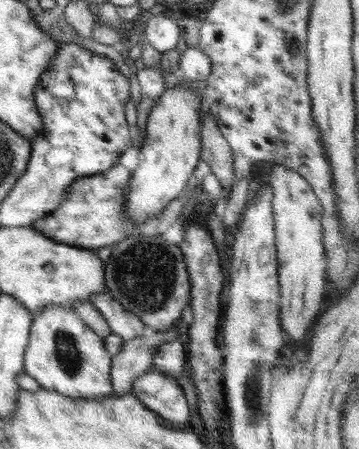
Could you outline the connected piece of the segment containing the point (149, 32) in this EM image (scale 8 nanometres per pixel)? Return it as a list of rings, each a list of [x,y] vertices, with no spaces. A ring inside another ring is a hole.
[[[164,13],[153,15],[146,21],[144,28],[145,40],[160,52],[174,50],[181,32],[176,23],[177,21],[168,18]]]

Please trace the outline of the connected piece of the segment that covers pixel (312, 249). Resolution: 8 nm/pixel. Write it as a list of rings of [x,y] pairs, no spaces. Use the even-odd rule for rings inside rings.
[[[278,164],[273,166],[269,179],[272,187],[273,219],[275,222],[276,260],[280,286],[279,321],[296,343],[306,344],[306,335],[322,312],[326,283],[326,252],[322,240],[323,209],[312,187],[298,172]]]

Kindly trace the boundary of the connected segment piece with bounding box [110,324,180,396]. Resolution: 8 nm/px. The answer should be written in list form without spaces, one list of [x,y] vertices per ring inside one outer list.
[[[172,324],[166,330],[151,330],[142,337],[124,341],[120,352],[112,357],[110,380],[114,395],[132,392],[132,381],[138,375],[152,370],[154,366],[154,347],[172,341],[179,335],[178,327]]]

